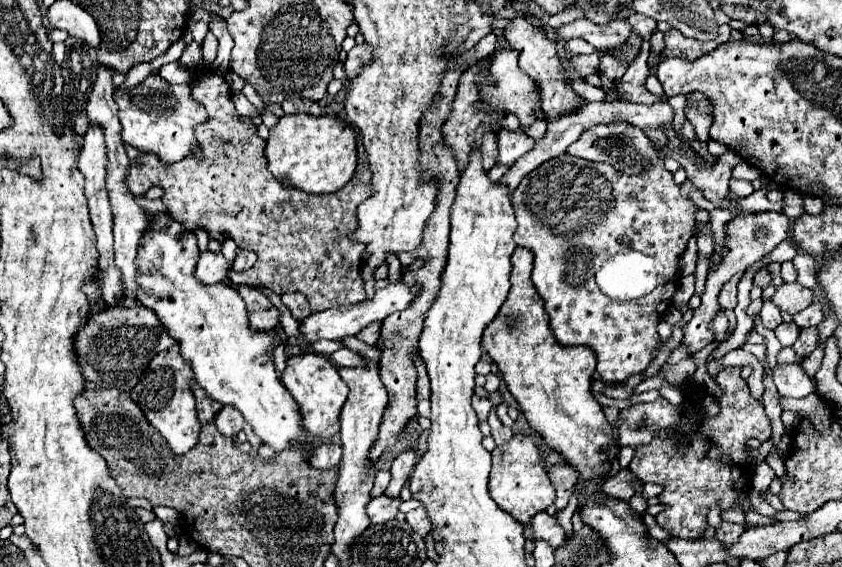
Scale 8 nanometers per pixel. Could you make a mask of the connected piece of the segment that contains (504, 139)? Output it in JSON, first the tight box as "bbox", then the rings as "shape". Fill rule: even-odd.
{"bbox":[497,128,535,166],"shape":[[[523,128],[499,130],[499,134],[497,134],[497,150],[499,150],[497,164],[511,166],[517,158],[521,158],[525,152],[529,152],[533,148],[533,144],[535,144],[535,140],[529,138],[523,132]]]}

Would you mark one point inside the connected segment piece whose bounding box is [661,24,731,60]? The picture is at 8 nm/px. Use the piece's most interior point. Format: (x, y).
(676, 44)

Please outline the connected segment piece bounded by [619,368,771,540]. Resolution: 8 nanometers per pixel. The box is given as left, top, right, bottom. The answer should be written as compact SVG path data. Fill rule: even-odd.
M725 368L715 378L715 382L725 390L725 394L719 398L721 412L717 418L707 418L701 400L707 394L705 390L697 388L695 398L691 392L687 392L685 404L679 408L673 408L665 398L659 398L651 404L635 404L627 410L621 410L619 414L619 442L621 446L635 448L635 456L629 464L629 470L641 480L641 482L653 482L661 484L665 490L659 496L661 504L669 504L667 510L655 516L657 524L669 532L669 536L675 538L701 538L707 526L707 512L709 508L719 502L723 510L735 506L737 498L747 498L743 512L753 510L749 504L749 476L751 462L747 458L747 446L745 442L749 438L757 440L769 440L771 438L771 422L765 414L763 404L757 398L751 398L747 380L741 378L741 368ZM647 418L645 430L635 430L635 426ZM679 422L687 422L681 426L679 434L671 440L659 440L653 436L655 430L675 426ZM679 438L685 438L689 442L689 450L679 450Z

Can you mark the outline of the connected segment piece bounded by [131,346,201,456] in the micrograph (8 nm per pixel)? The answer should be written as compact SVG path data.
M173 346L151 360L149 368L141 376L141 382L131 392L131 398L143 410L149 424L161 432L161 436L171 444L171 450L177 456L187 454L197 444L201 430L201 424L197 420L195 396L189 390L191 380L193 380L193 372L189 368L189 362L181 358L179 346Z

